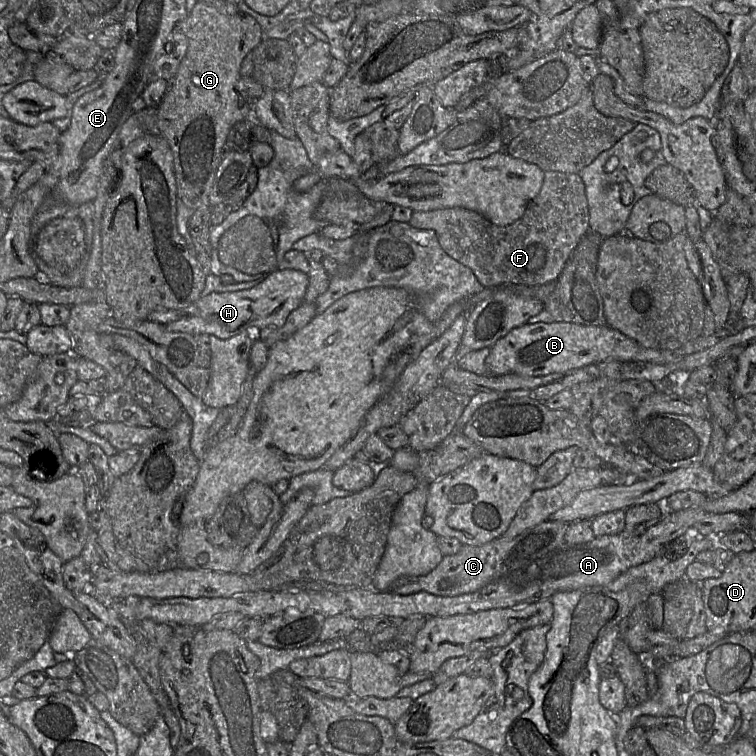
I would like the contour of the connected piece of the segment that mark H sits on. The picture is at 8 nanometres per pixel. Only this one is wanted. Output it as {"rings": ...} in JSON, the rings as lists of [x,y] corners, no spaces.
{"rings":[[[275,270],[252,288],[234,292],[213,292],[200,297],[195,305],[199,308],[199,317],[184,315],[165,325],[170,332],[213,335],[219,339],[228,339],[244,331],[259,330],[265,327],[281,327],[288,315],[299,307],[304,300],[308,286],[306,274],[297,270]]]}

